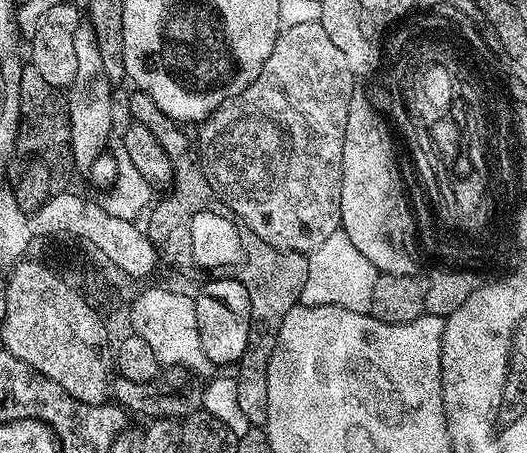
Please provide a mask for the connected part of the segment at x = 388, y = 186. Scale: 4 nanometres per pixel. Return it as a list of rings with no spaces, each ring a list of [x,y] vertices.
[[[354,91],[351,106],[347,106],[347,130],[343,138],[340,231],[345,232],[347,238],[351,238],[351,242],[363,253],[363,258],[367,258],[367,262],[371,262],[371,266],[375,266],[378,273],[387,276],[412,276],[413,263],[404,247],[404,227],[411,219],[411,212],[389,127],[390,121],[377,111],[369,96],[364,91]]]

